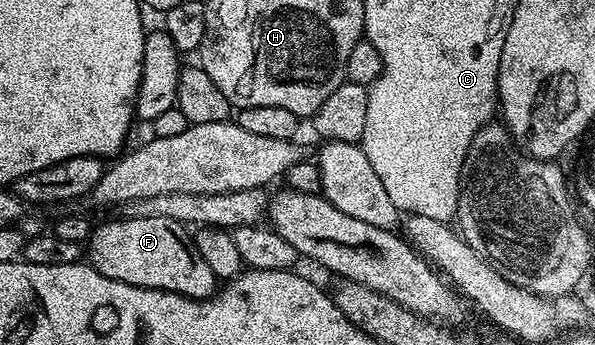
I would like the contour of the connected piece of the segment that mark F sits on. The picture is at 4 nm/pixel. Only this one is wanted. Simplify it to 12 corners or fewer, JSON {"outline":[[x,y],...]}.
{"outline":[[166,216],[97,225],[102,276],[210,298],[218,279]]}

